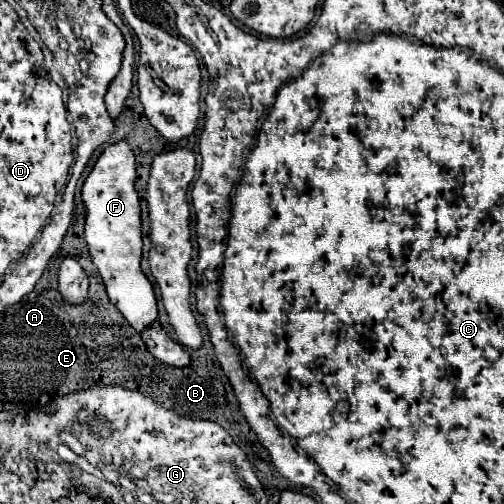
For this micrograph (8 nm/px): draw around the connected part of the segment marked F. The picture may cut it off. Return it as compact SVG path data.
M116 142L104 148L96 160L92 172L88 174L82 200L86 206L86 228L84 236L92 262L96 264L102 282L106 286L110 302L122 312L128 324L136 332L144 332L148 324L158 318L158 304L152 282L142 272L142 220L140 220L140 200L134 188L136 180L136 160L128 142Z

